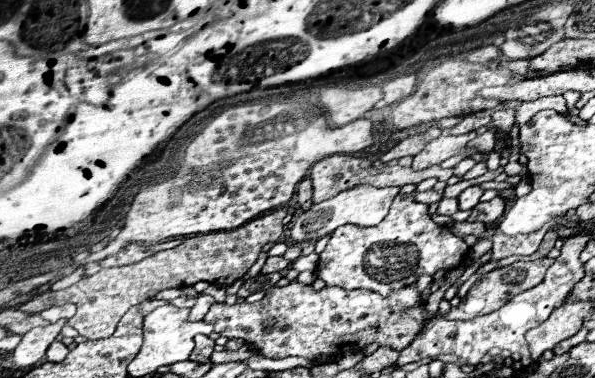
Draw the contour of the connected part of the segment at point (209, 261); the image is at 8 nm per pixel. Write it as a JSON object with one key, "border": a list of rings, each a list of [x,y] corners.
{"border":[[[275,209],[265,213],[251,223],[239,227],[239,231],[217,231],[215,235],[195,235],[183,239],[183,243],[175,249],[161,251],[155,257],[147,257],[139,263],[115,267],[115,269],[101,269],[91,277],[83,277],[79,283],[63,289],[63,291],[45,291],[29,299],[27,303],[19,305],[19,311],[25,313],[41,313],[47,307],[61,305],[61,303],[75,303],[77,313],[71,317],[69,325],[77,329],[85,339],[103,339],[111,337],[119,319],[125,311],[133,305],[139,305],[145,299],[155,297],[163,289],[171,287],[189,287],[197,281],[207,281],[215,285],[231,285],[241,279],[249,267],[257,261],[265,243],[275,243],[283,233],[283,217],[287,215],[285,209]]]}

